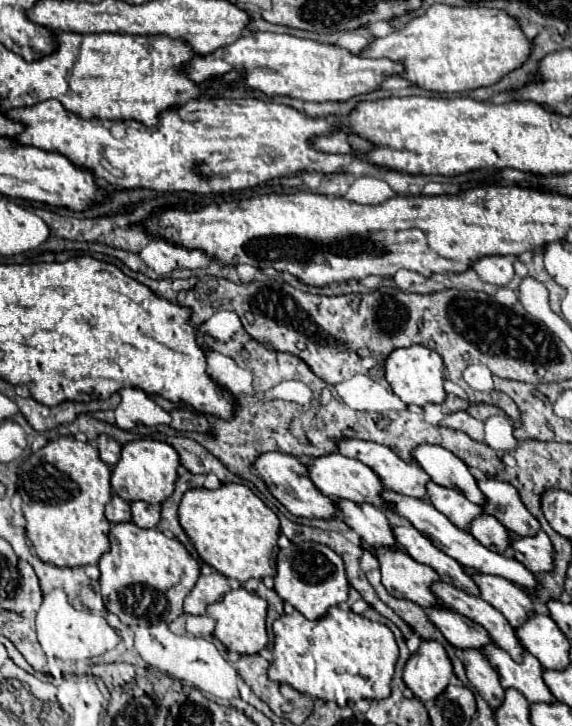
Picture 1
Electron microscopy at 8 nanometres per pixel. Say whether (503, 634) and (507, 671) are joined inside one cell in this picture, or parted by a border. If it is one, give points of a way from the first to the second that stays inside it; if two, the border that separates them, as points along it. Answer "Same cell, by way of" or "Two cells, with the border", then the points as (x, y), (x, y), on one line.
Two cells, with the border (491, 642), (501, 647), (512, 659), (519, 662), (522, 660), (522, 653), (525, 650)

